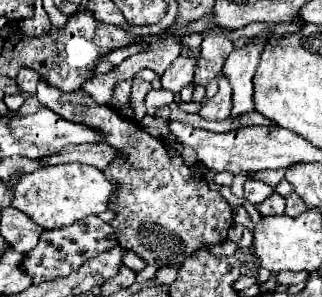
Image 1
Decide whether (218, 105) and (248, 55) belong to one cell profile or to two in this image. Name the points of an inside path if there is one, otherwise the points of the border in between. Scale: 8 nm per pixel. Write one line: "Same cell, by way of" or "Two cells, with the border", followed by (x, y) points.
Two cells, with the border (221, 75), (225, 75), (228, 78), (228, 81), (230, 82), (230, 85), (233, 89), (233, 107), (230, 115)

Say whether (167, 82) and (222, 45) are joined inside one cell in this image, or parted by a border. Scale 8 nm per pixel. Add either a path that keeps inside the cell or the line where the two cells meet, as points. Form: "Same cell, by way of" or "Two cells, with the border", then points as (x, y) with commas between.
Two cells, with the border (180, 94), (183, 91), (183, 88), (185, 86), (188, 86), (192, 82), (198, 57)

